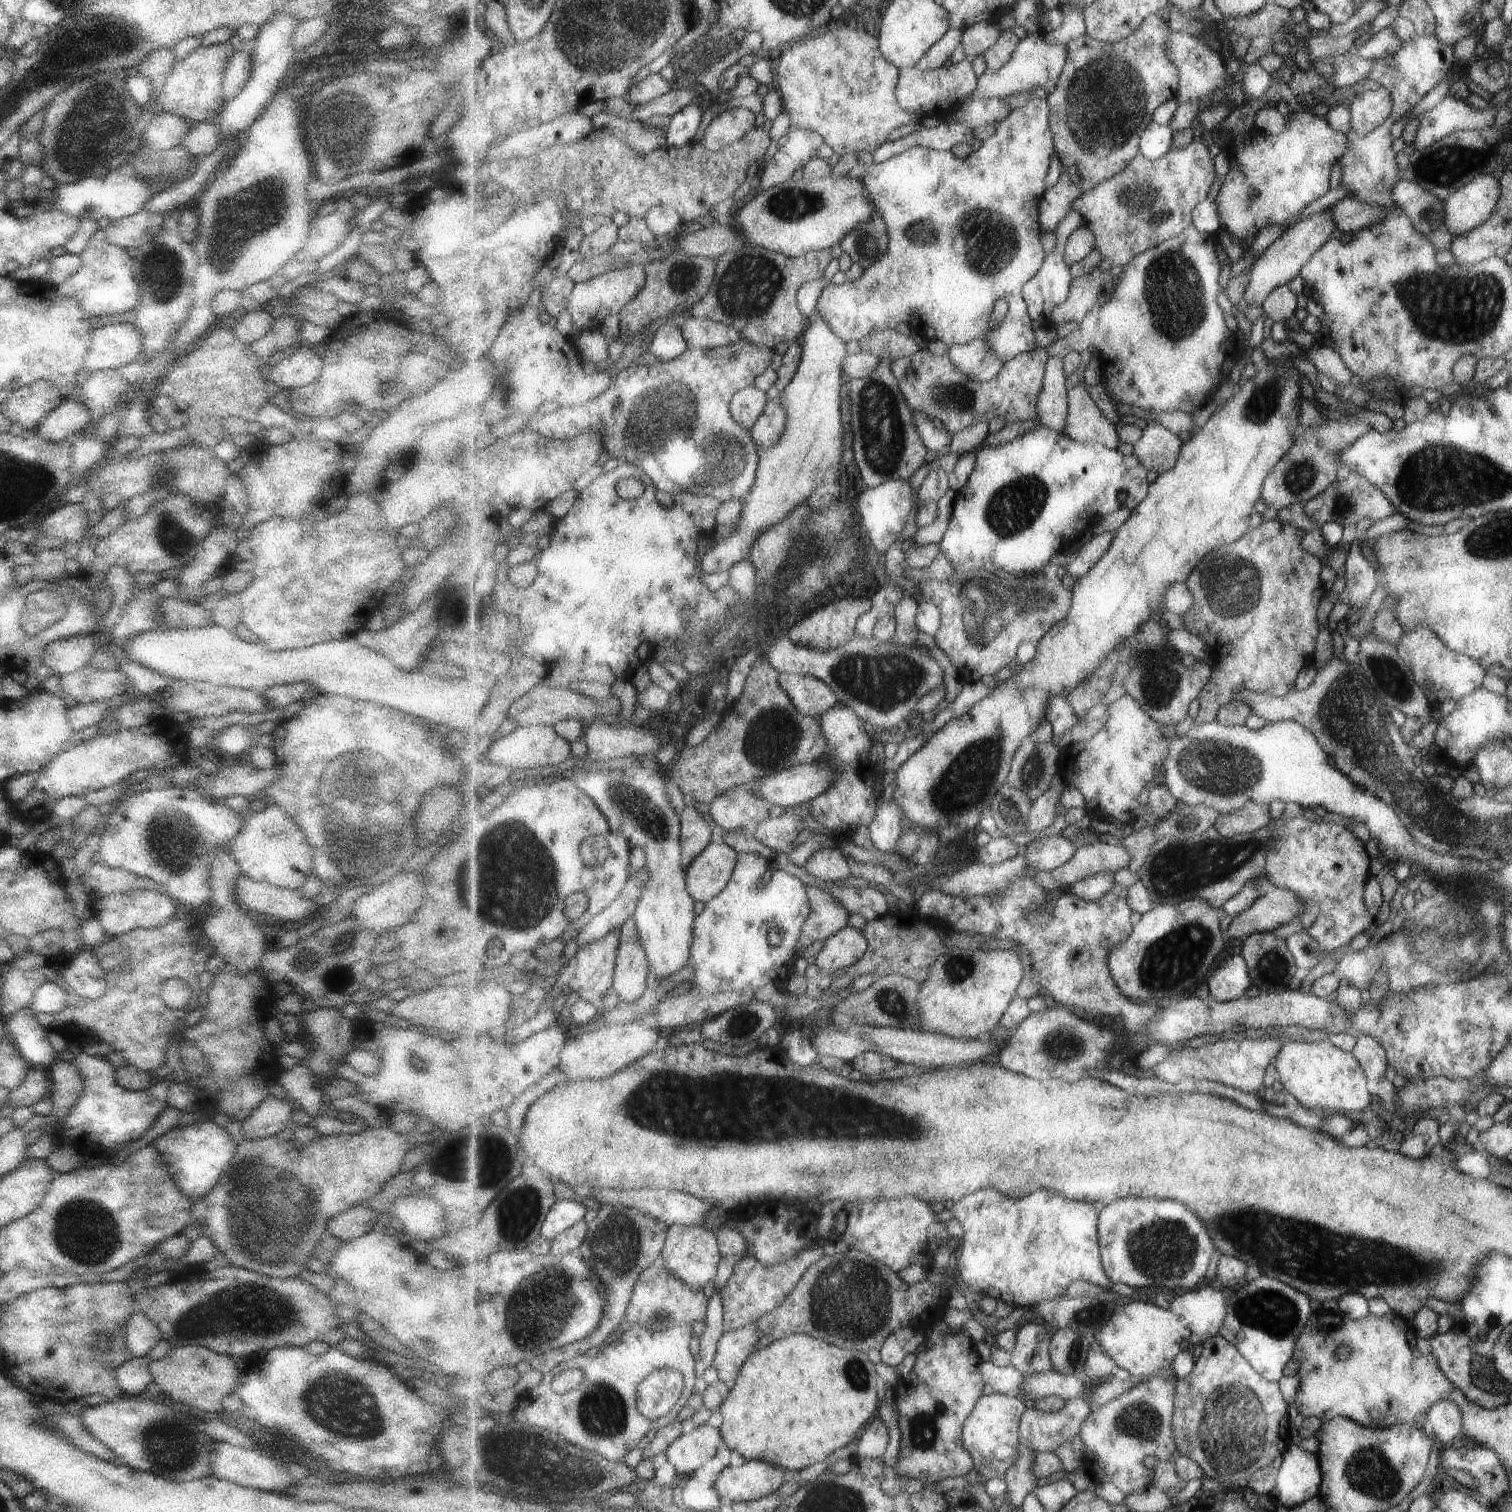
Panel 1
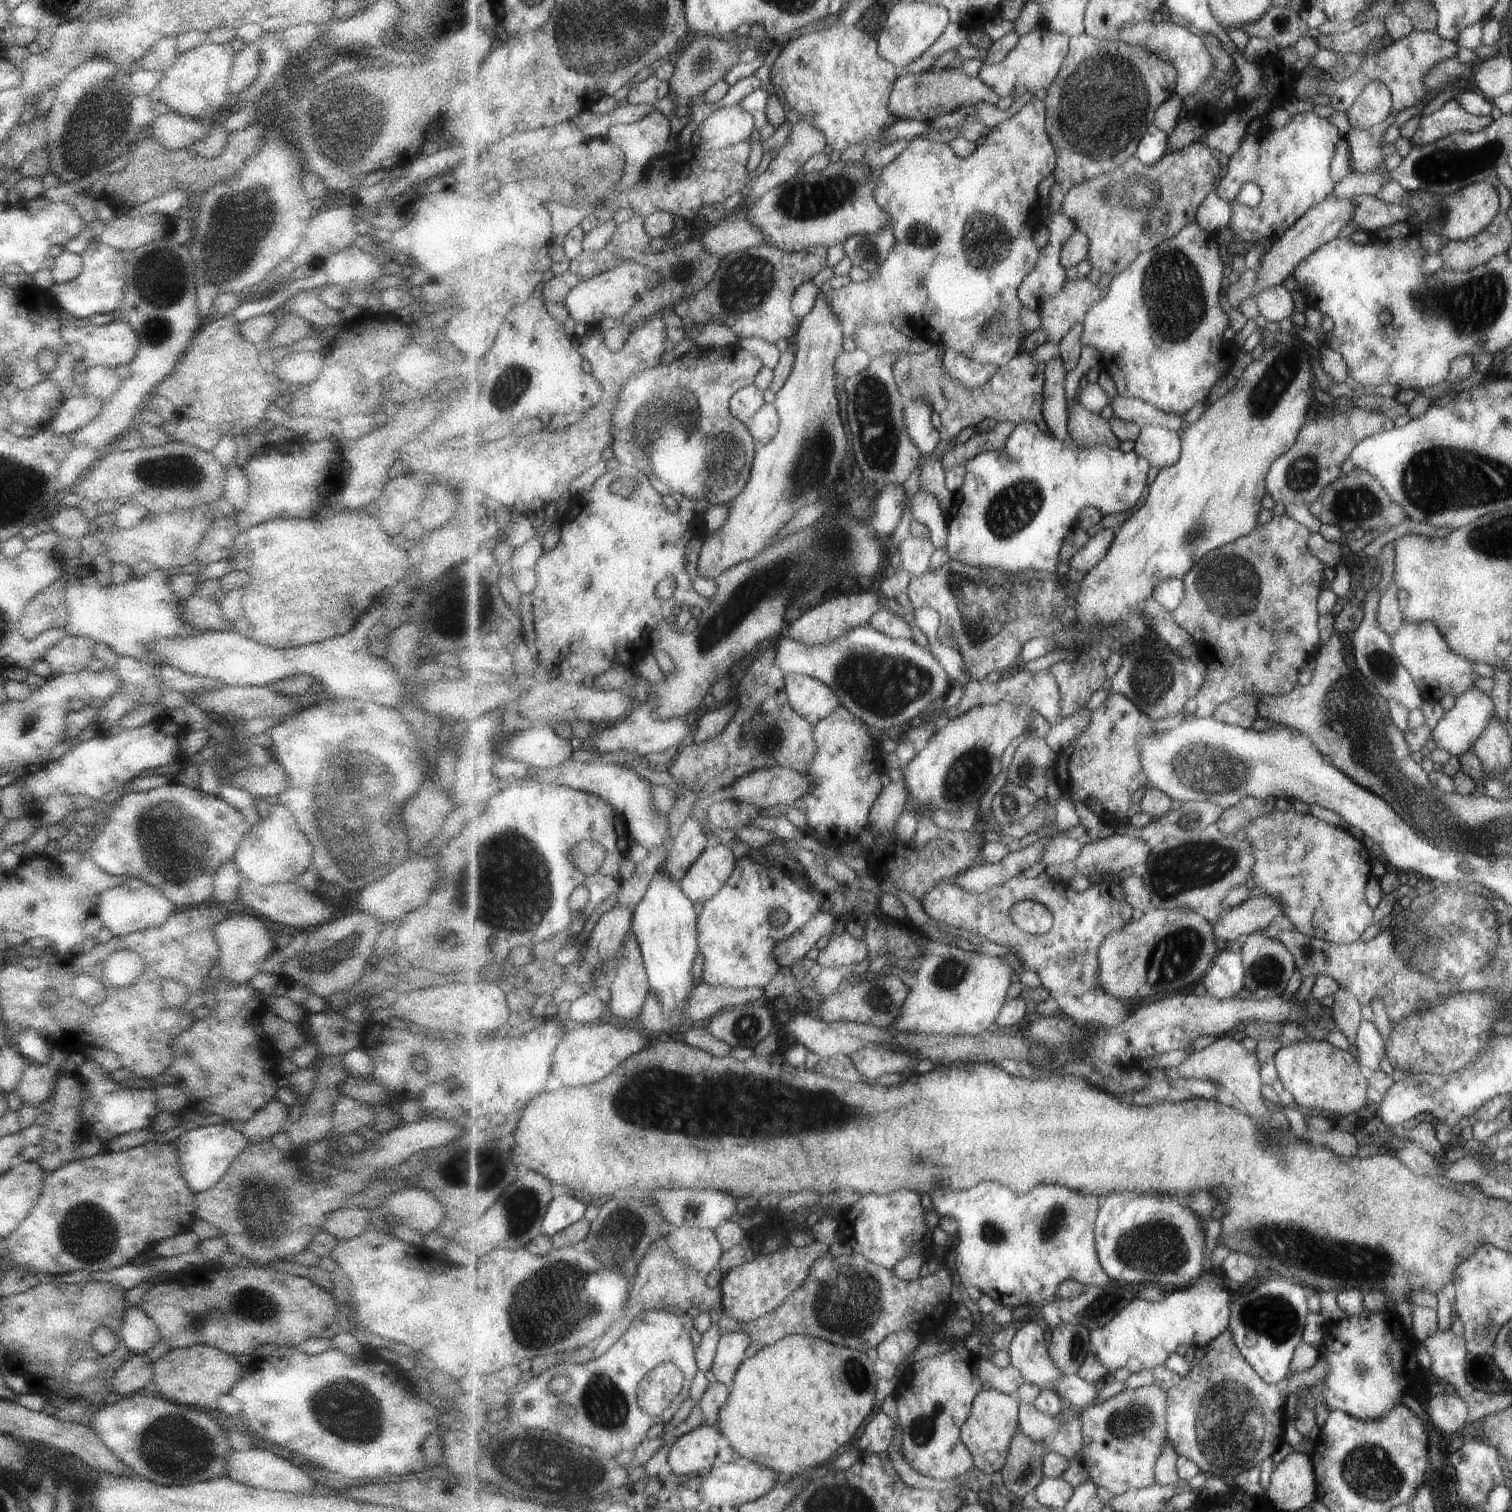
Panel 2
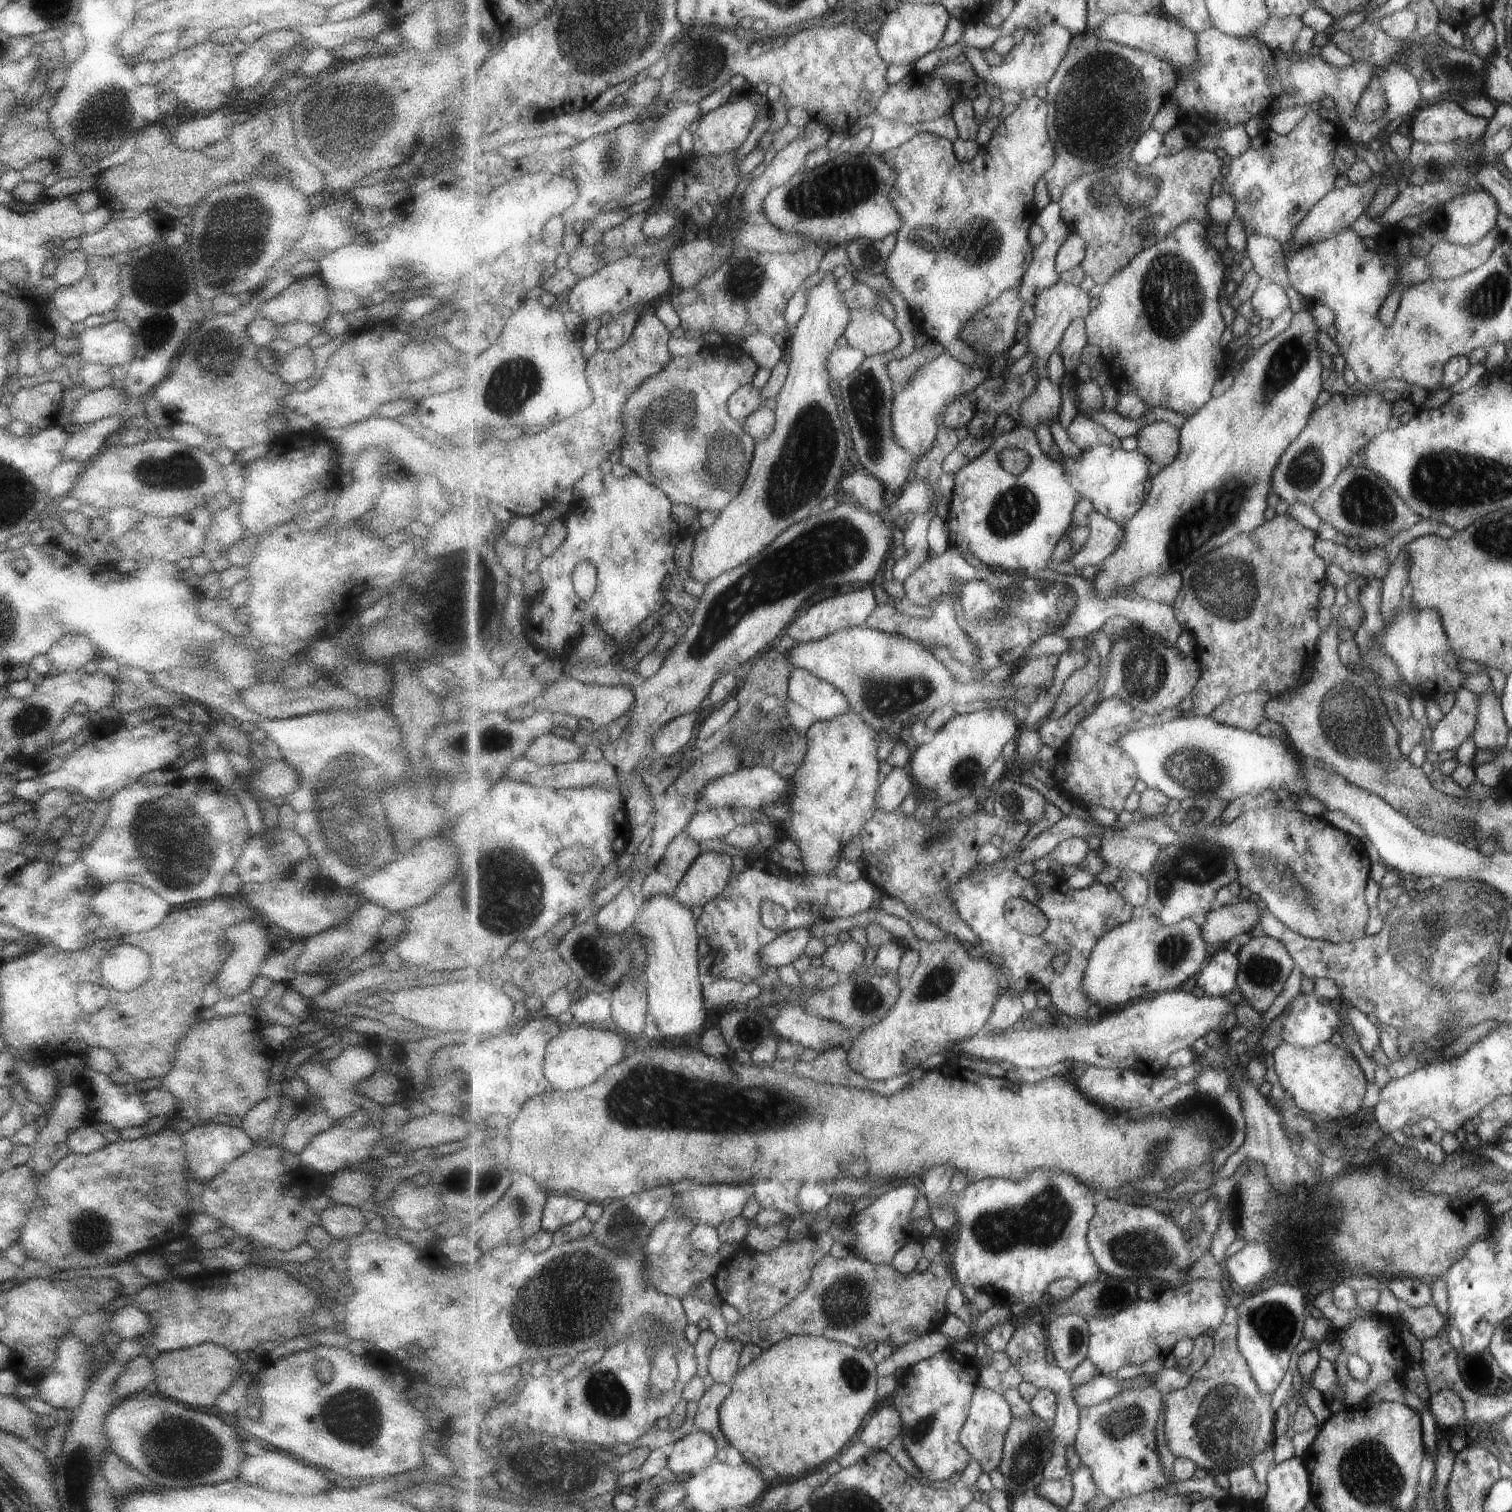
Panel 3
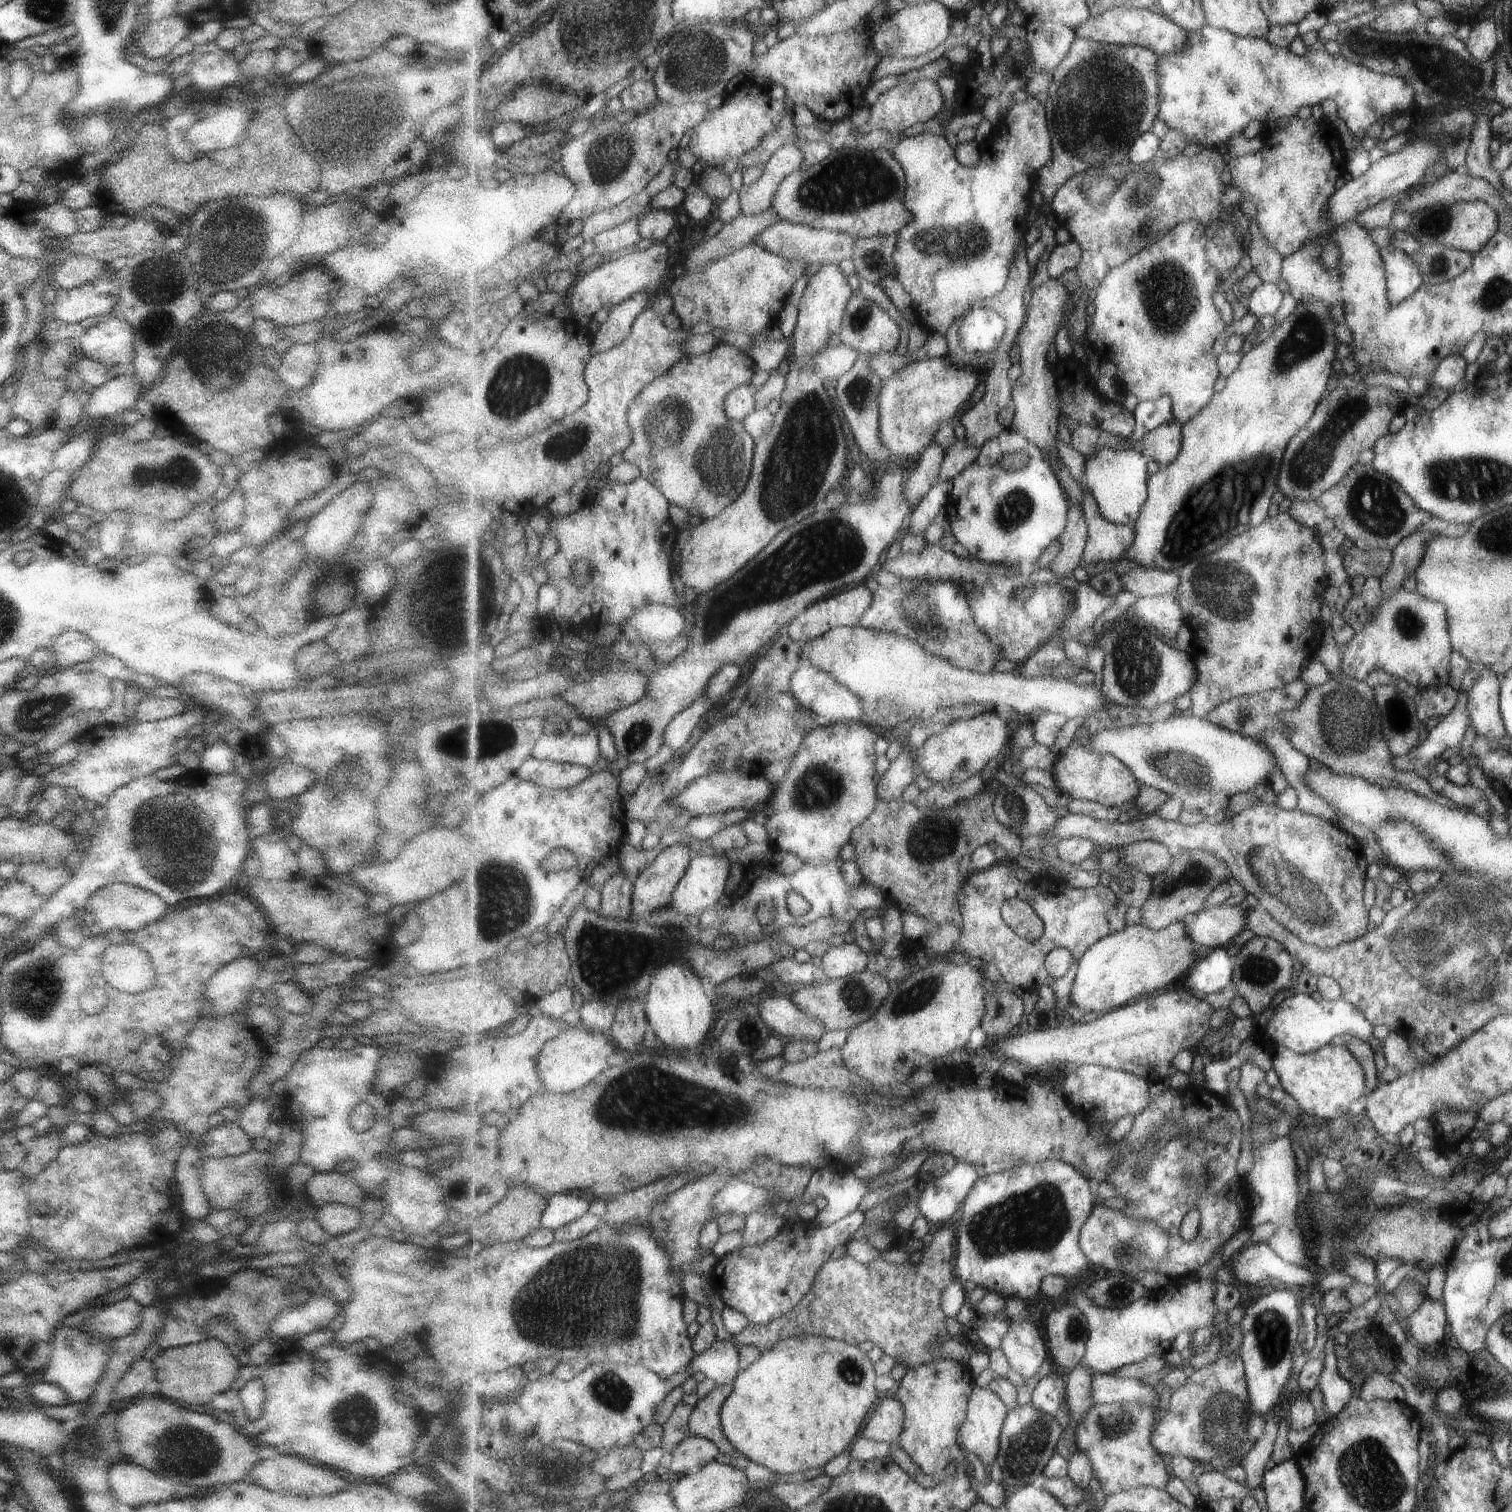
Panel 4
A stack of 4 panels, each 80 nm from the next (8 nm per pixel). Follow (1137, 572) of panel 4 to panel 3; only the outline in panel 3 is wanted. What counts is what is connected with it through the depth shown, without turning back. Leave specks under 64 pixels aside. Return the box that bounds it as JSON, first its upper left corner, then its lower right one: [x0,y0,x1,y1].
[1133,573,1183,606]

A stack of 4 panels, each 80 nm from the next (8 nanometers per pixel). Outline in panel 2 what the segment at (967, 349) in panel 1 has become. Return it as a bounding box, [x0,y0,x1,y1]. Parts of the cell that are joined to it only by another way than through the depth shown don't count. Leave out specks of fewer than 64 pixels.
[943,349,1001,388]

